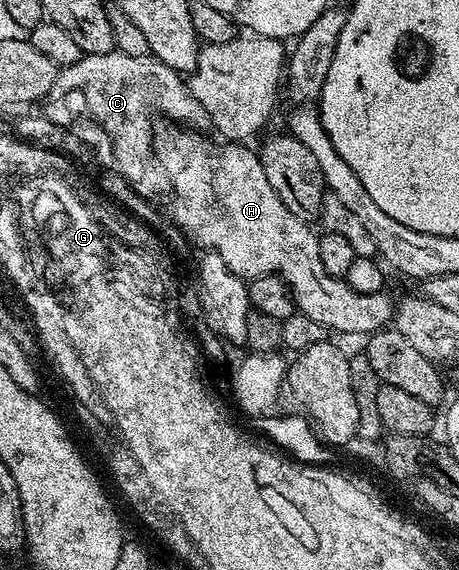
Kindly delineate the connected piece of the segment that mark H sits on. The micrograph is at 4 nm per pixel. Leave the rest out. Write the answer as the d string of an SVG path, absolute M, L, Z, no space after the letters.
M188 126L172 128L157 127L154 132L154 156L162 165L164 172L170 177L170 192L176 195L172 204L172 216L177 228L188 237L189 241L196 240L204 250L222 254L222 262L234 270L234 274L245 278L277 275L287 284L295 301L298 312L314 319L322 327L333 333L364 332L371 334L381 331L384 324L393 319L394 303L387 296L387 291L374 294L362 294L352 289L348 281L339 276L326 274L326 266L322 266L322 258L318 255L320 236L312 233L307 223L299 220L274 194L274 186L262 168L262 162L255 151L248 149L240 142L219 142L215 144L207 140L205 133L193 130Z

